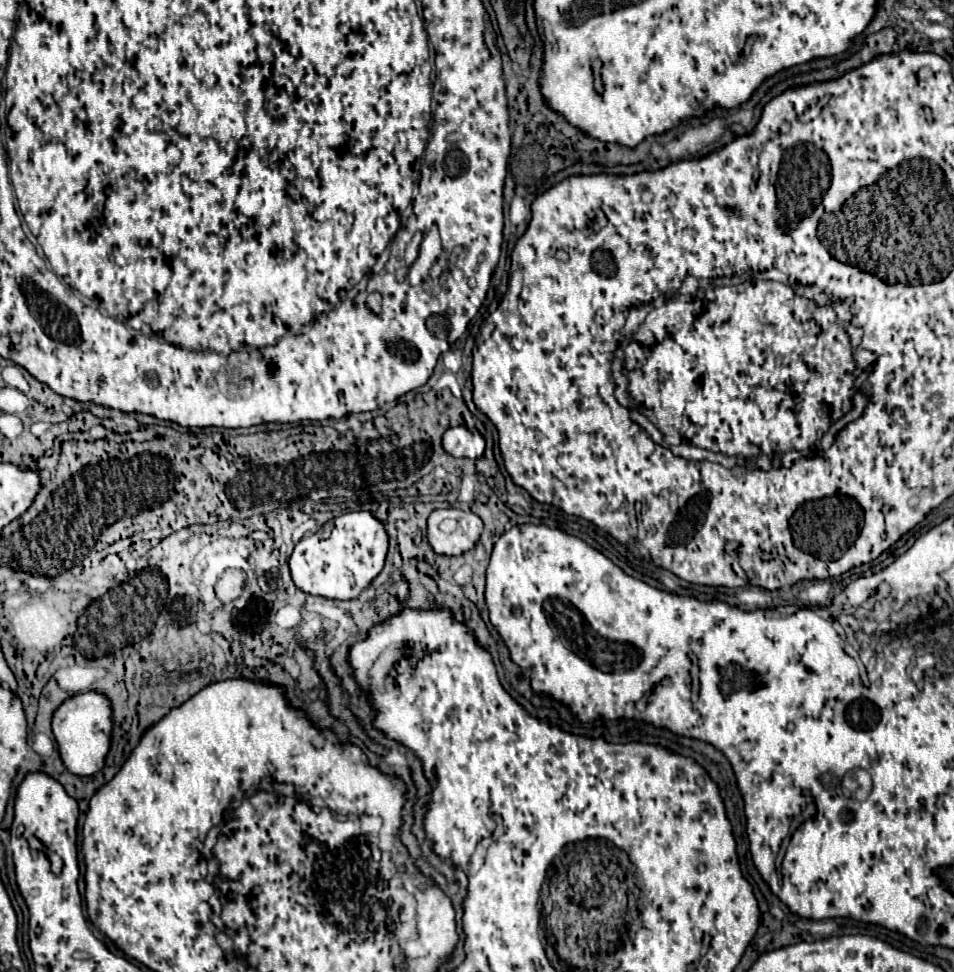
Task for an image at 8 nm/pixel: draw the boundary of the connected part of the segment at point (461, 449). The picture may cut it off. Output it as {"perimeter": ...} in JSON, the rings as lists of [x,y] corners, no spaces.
{"perimeter":[[[466,426],[448,428],[442,436],[444,450],[456,458],[480,458],[486,448],[486,440],[478,430],[468,430]]]}

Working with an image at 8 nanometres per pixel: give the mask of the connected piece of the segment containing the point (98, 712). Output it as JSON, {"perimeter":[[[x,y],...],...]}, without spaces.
{"perimeter":[[[90,690],[66,698],[52,716],[52,734],[58,742],[58,752],[64,766],[76,776],[92,776],[104,768],[112,740],[112,704],[104,692]]]}

